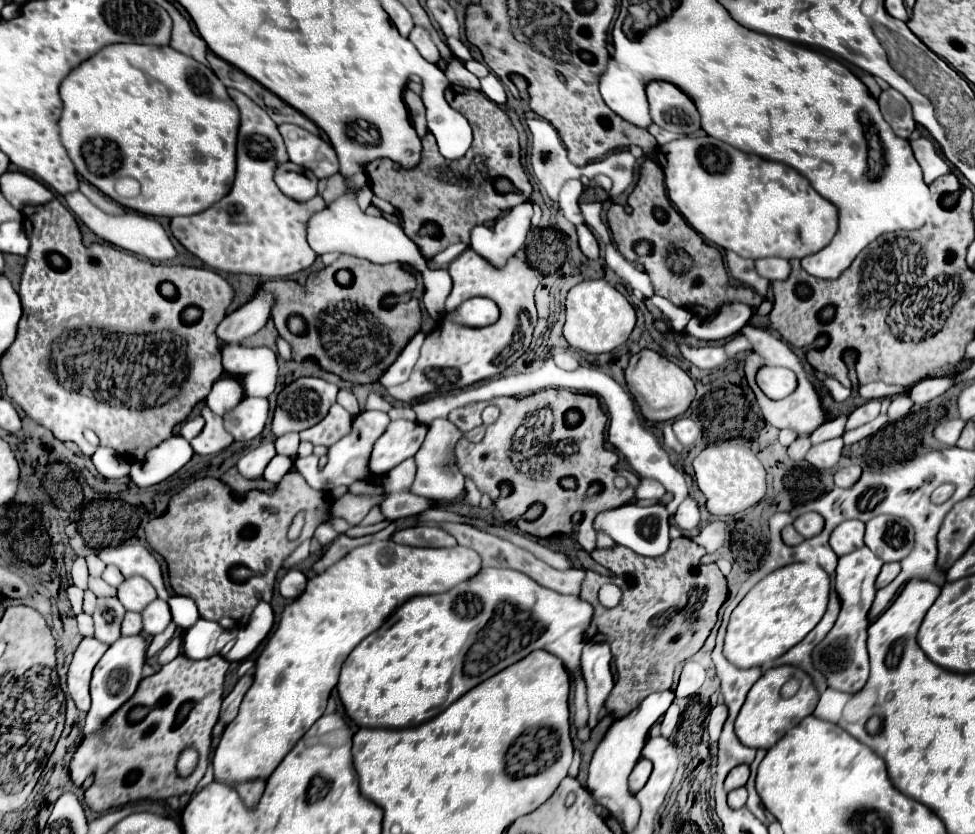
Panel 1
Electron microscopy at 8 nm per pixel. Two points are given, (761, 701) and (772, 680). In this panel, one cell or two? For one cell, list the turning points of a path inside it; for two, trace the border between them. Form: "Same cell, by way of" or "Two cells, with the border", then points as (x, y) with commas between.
Same cell, by way of (775, 694)

